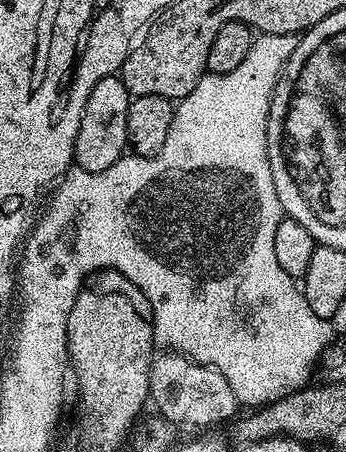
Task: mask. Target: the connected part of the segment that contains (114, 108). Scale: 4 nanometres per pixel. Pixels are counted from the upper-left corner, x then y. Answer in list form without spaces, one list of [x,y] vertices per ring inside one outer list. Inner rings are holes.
[[[110,74],[97,80],[93,92],[89,92],[89,100],[85,104],[85,112],[81,116],[81,128],[77,128],[75,141],[74,165],[85,172],[105,172],[105,168],[113,168],[119,158],[128,153],[127,133],[129,132],[129,104],[133,95],[127,91],[122,77]]]

